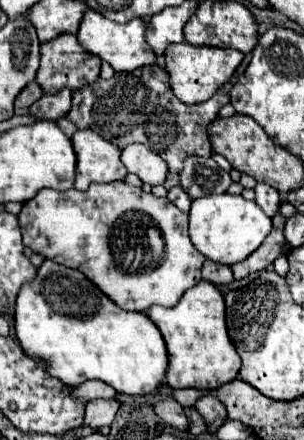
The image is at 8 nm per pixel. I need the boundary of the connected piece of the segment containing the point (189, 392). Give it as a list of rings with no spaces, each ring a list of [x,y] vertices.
[[[195,388],[176,389],[173,392],[175,399],[184,407],[194,407],[198,398],[209,394],[210,390],[197,390]]]

